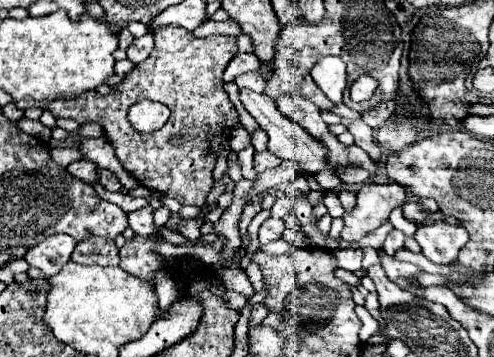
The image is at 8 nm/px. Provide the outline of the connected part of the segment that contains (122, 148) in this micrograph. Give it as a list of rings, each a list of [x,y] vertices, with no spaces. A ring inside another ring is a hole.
[[[176,25],[158,29],[154,39],[156,43],[152,55],[138,63],[134,71],[116,85],[118,91],[114,95],[106,97],[98,91],[88,91],[72,101],[58,99],[48,105],[48,111],[54,117],[74,119],[80,125],[102,125],[104,137],[114,147],[118,161],[142,187],[174,197],[182,205],[202,207],[208,191],[214,185],[212,171],[218,157],[210,139],[220,135],[230,141],[230,131],[240,125],[238,111],[224,91],[222,81],[228,61],[238,53],[236,41],[224,35],[196,39],[186,29]],[[142,99],[160,101],[172,111],[166,125],[150,135],[136,133],[126,119],[128,107]]]

